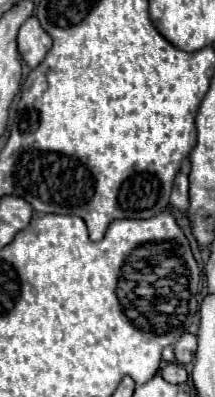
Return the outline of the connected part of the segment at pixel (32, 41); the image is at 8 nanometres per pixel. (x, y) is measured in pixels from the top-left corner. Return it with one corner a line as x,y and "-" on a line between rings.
31,16
19,30
19,36
17,36
17,44
19,44
19,54
21,58
31,66
35,68
43,58
45,54
49,52
51,44
53,44
53,38
41,28
39,20
35,16

